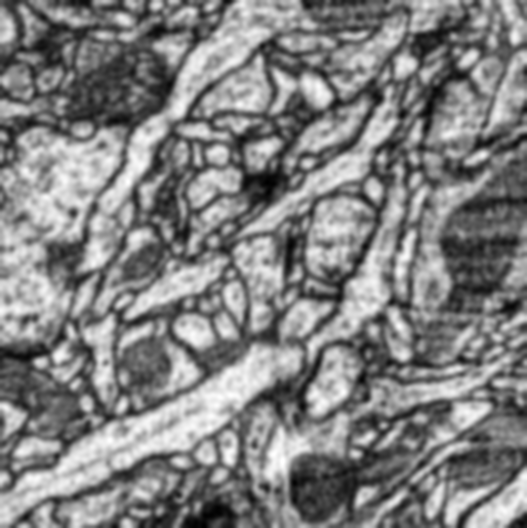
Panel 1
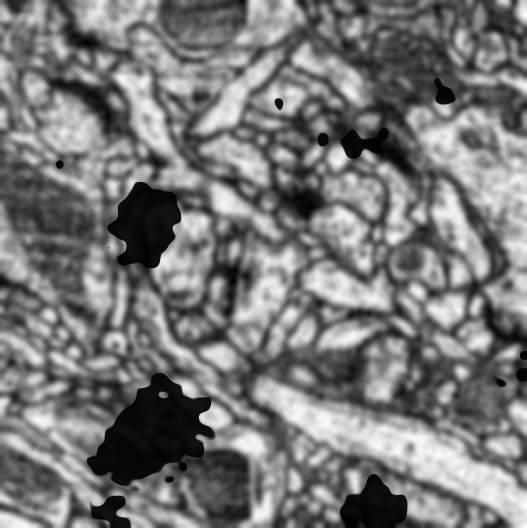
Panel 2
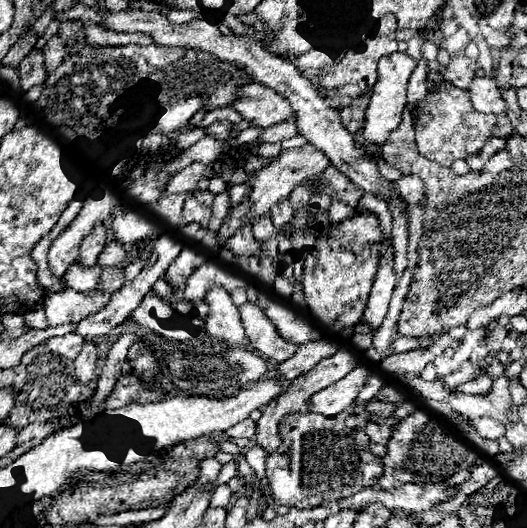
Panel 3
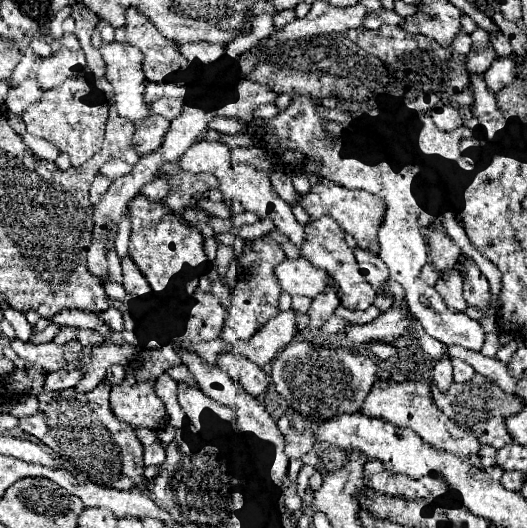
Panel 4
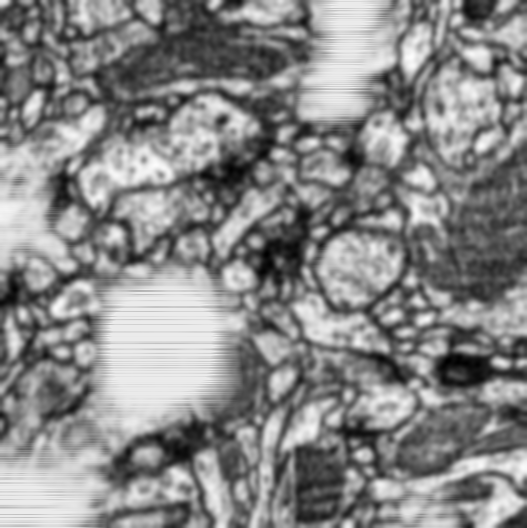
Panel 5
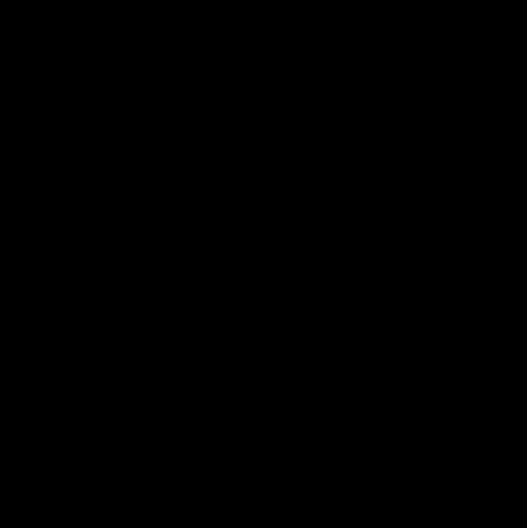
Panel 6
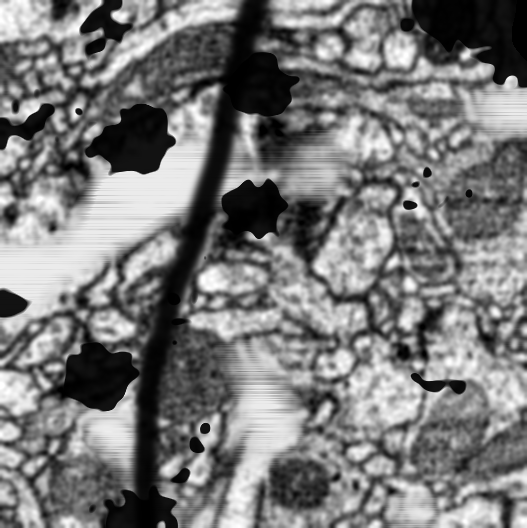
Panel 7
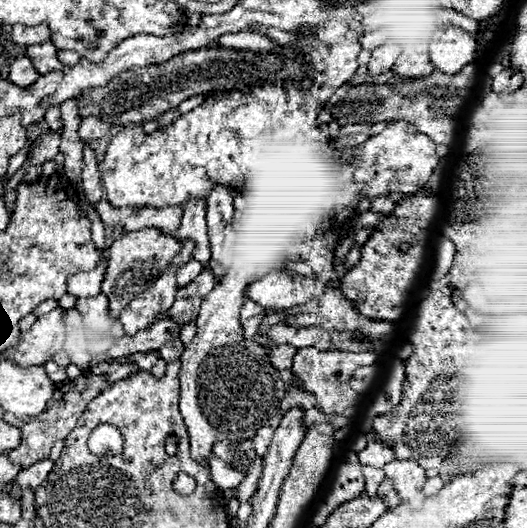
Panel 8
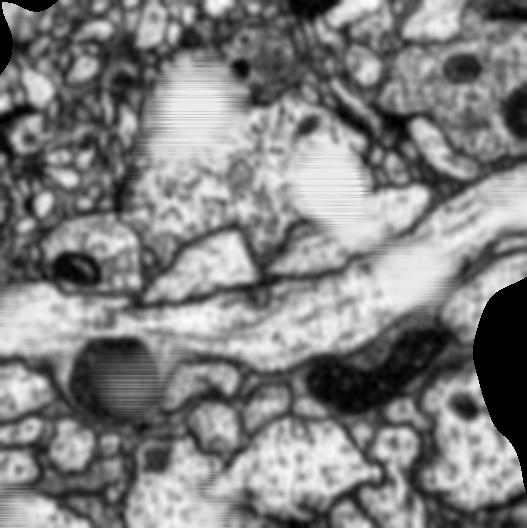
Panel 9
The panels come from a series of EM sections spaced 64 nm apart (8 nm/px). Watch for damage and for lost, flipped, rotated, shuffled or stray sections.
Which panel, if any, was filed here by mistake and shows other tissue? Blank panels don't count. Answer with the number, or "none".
9

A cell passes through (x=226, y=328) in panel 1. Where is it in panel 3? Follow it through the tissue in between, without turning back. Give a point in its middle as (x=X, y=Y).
(x=223, y=323)

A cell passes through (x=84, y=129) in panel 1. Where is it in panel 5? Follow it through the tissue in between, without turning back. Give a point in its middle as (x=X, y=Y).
(x=76, y=104)

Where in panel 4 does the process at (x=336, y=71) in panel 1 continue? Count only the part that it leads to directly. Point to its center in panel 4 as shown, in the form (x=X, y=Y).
(x=162, y=64)

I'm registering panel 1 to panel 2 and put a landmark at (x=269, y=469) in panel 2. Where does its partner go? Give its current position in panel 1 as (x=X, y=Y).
(x=267, y=473)

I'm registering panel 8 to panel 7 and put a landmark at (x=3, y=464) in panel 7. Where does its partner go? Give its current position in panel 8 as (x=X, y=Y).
(x=4, y=475)

